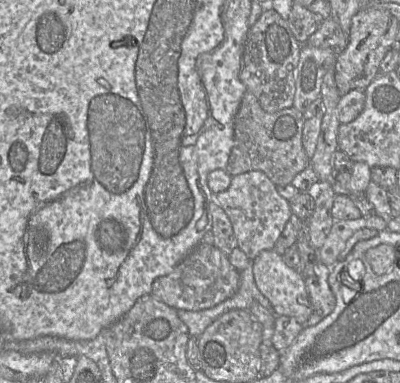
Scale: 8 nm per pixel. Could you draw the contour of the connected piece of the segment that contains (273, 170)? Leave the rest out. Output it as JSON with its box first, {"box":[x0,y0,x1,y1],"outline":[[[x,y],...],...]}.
{"box":[226,91,310,186],"outline":[[[246,91],[235,118],[234,145],[226,171],[233,177],[256,170],[265,173],[276,186],[291,184],[298,173],[310,167],[303,146],[303,125],[303,112],[295,107],[268,113],[255,95]]]}

